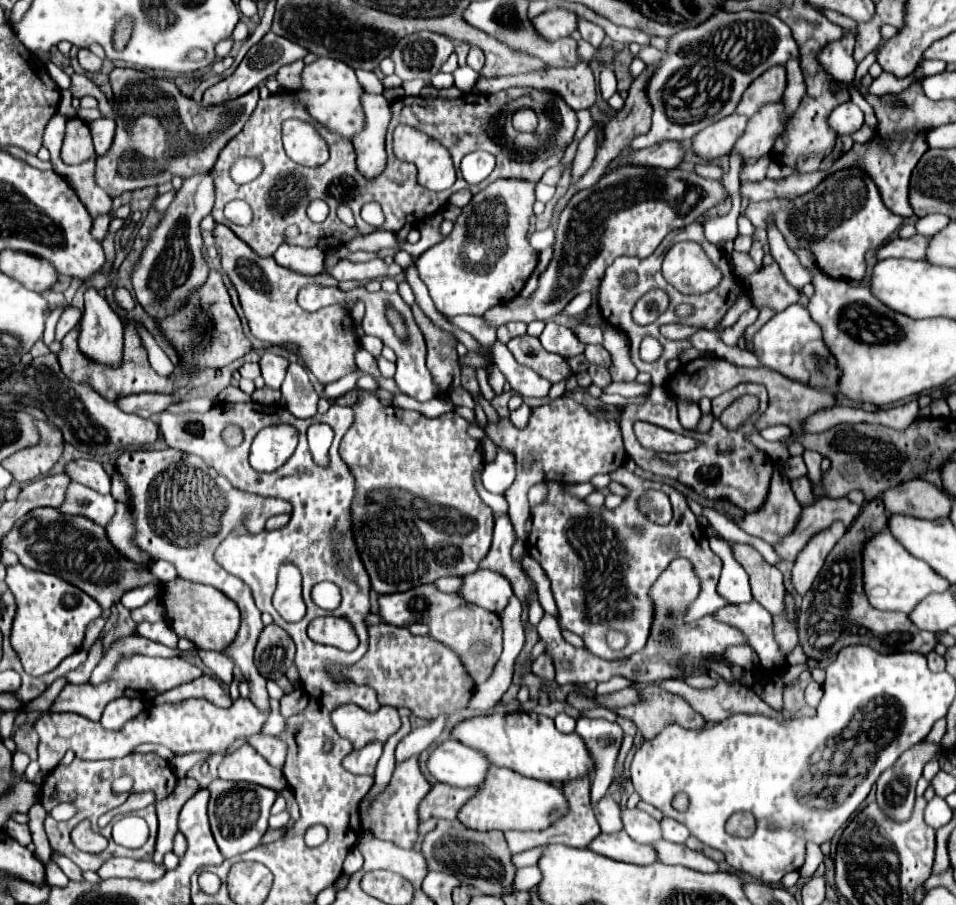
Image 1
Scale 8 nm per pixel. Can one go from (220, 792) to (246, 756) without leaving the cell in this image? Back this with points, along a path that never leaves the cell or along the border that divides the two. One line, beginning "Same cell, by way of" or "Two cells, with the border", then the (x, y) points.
Two cells, with the border (218, 777), (222, 780), (234, 781), (235, 783), (253, 783), (262, 787), (269, 787), (277, 791), (278, 794)

